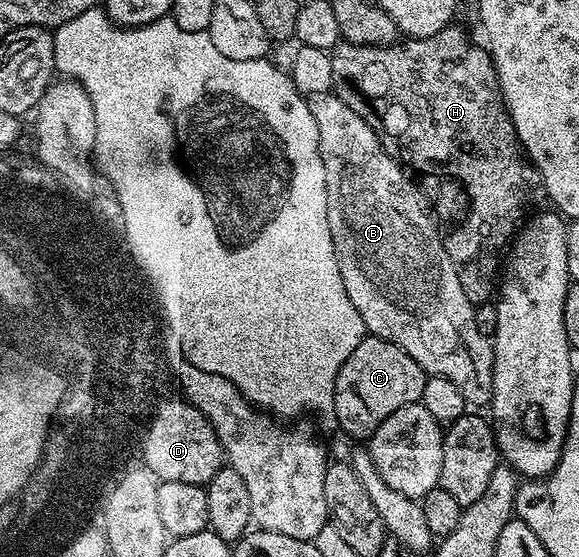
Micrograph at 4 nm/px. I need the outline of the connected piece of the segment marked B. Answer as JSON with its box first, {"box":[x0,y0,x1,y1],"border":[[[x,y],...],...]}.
{"box":[308,91,493,406],"border":[[[332,91],[314,93],[308,98],[308,102],[311,115],[315,115],[315,127],[319,127],[319,155],[323,159],[323,175],[327,179],[327,223],[331,231],[335,259],[339,263],[339,275],[343,275],[343,287],[347,291],[347,299],[355,303],[355,311],[359,311],[359,319],[363,319],[366,330],[372,336],[381,337],[384,341],[395,343],[395,347],[407,351],[407,355],[411,355],[411,359],[415,359],[415,363],[419,363],[419,367],[429,377],[442,377],[455,383],[455,387],[459,387],[463,395],[466,406],[488,406],[493,391],[493,343],[486,334],[485,337],[481,334],[481,329],[477,326],[477,313],[473,310],[476,309],[474,302],[469,301],[467,295],[463,295],[463,283],[459,283],[459,275],[455,275],[455,263],[451,263],[447,251],[443,251],[443,243],[437,233],[434,218],[421,196],[420,189],[401,162],[396,161],[386,151],[376,128],[355,111],[351,111],[351,107],[347,107],[347,103],[343,103],[343,99],[339,99],[336,93]]]}

